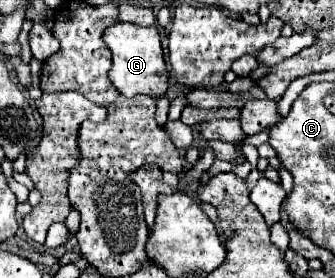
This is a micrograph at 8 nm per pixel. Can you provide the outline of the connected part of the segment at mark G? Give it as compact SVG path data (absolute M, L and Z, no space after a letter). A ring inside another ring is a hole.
M116 23L106 29L104 41L112 51L112 67L108 71L110 83L124 95L148 95L152 99L160 99L168 91L168 69L164 63L160 35L156 27L136 27L130 23Z

